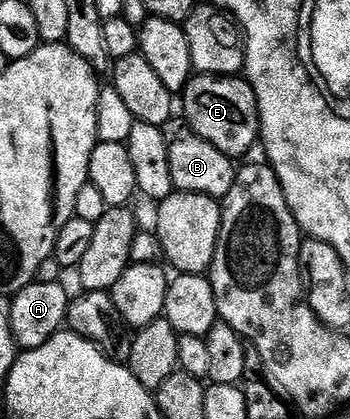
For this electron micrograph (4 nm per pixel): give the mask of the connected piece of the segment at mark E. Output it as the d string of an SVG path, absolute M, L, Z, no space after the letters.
M194 75L189 78L189 86L183 94L185 100L185 117L190 129L198 133L211 147L219 147L223 155L240 159L254 144L258 144L261 136L261 117L257 114L257 96L248 80L237 75Z

